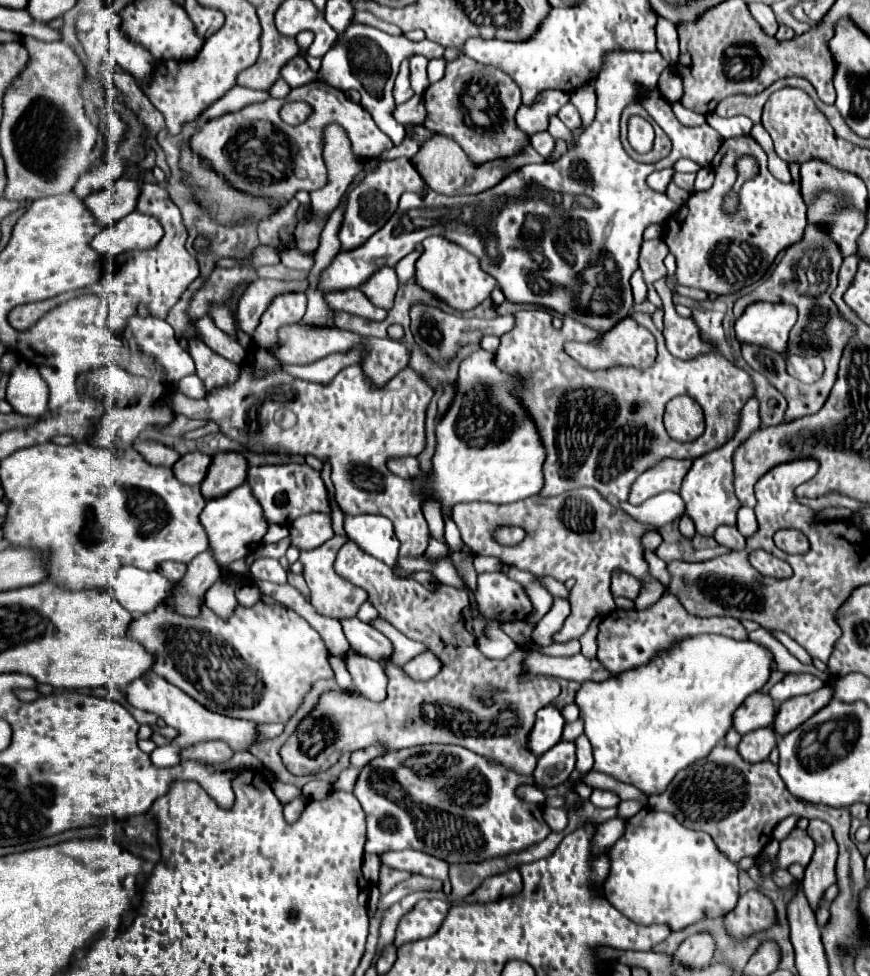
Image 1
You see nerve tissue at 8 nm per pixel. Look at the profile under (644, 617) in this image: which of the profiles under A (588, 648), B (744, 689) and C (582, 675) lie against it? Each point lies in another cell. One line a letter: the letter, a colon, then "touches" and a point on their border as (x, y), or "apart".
A: touches (597, 635)
B: touches (681, 640)
C: touches (606, 666)

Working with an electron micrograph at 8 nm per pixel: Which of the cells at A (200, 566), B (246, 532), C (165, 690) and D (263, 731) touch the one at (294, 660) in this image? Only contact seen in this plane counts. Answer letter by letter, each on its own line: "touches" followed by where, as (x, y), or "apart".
A: touches (182, 613)
B: apart
C: touches (198, 701)
D: touches (271, 722)

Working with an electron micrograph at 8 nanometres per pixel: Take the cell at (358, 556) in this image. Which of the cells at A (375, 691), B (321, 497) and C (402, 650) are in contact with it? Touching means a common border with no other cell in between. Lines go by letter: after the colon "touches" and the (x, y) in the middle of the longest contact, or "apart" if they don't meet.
A: touches (386, 687)
B: apart
C: touches (403, 632)

